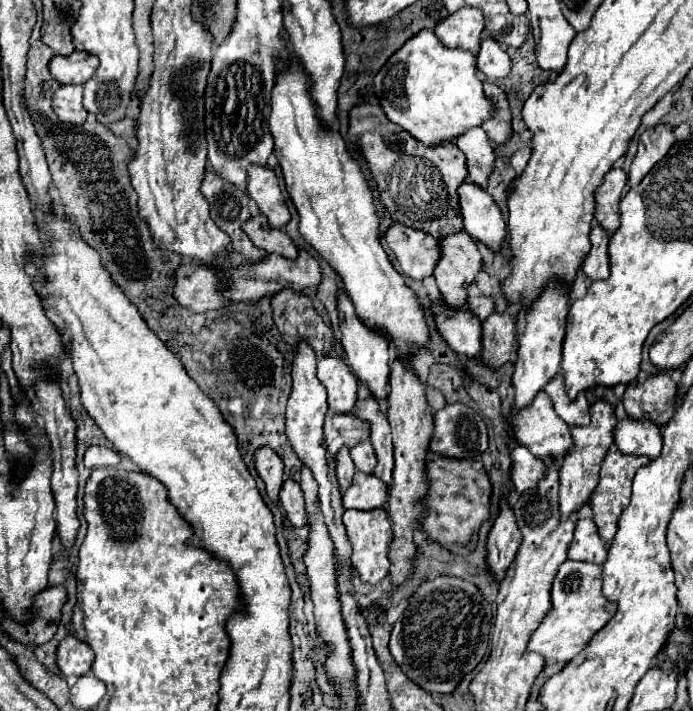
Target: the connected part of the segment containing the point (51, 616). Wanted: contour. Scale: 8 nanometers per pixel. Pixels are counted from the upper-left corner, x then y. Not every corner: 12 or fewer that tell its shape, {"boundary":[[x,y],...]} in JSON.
{"boundary":[[63,585],[35,597],[31,623],[1,621],[23,645],[51,641],[67,601]]}

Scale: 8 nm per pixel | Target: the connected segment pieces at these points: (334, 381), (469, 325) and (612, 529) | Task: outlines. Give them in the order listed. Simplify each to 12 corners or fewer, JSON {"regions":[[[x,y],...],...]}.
{"regions":[[[321,357],[317,377],[327,387],[329,407],[349,413],[357,381],[345,361]],[[433,305],[447,345],[479,357],[481,321],[467,309]],[[611,449],[591,495],[599,535],[611,541],[647,457]]]}

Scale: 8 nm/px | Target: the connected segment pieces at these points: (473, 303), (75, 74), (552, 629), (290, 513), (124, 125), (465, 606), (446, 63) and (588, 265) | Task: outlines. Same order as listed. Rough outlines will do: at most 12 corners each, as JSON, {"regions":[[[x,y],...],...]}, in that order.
{"regions":[[[469,287],[467,307],[483,321],[493,313],[491,297]],[[85,51],[55,55],[51,75],[61,83],[85,83],[99,65]],[[565,561],[527,649],[571,661],[615,615],[603,567]],[[285,481],[279,497],[291,525],[305,527],[307,511],[299,483]],[[125,117],[109,125],[117,135],[135,137],[137,121]],[[435,575],[397,619],[391,655],[451,695],[487,655],[493,609]],[[433,31],[375,75],[389,121],[423,145],[495,115],[471,51]],[[591,229],[581,269],[591,281],[609,277],[609,235]]]}

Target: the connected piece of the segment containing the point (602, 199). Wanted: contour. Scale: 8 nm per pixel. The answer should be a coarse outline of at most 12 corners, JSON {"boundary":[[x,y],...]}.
{"boundary":[[615,167],[597,189],[595,219],[609,235],[619,227],[627,183]]}

